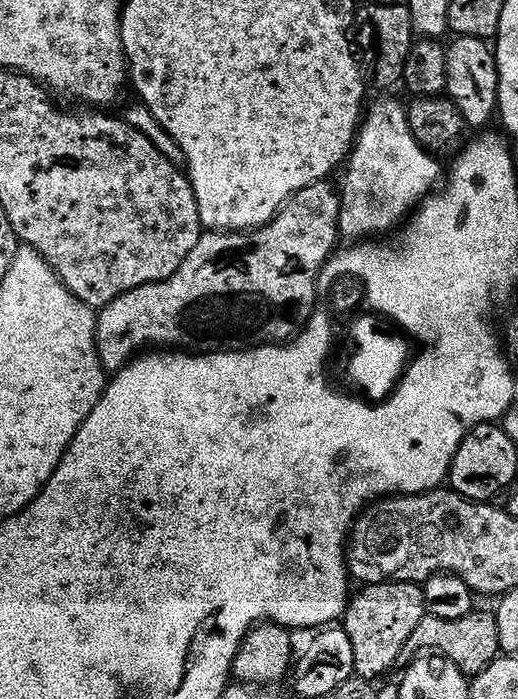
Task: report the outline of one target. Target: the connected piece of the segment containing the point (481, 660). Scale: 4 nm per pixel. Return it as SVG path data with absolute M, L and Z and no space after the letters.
M473 610L462 618L437 620L435 616L425 615L424 621L414 630L410 642L406 642L403 659L411 662L425 650L435 650L457 664L465 677L471 678L486 670L501 655L498 622L491 611Z

